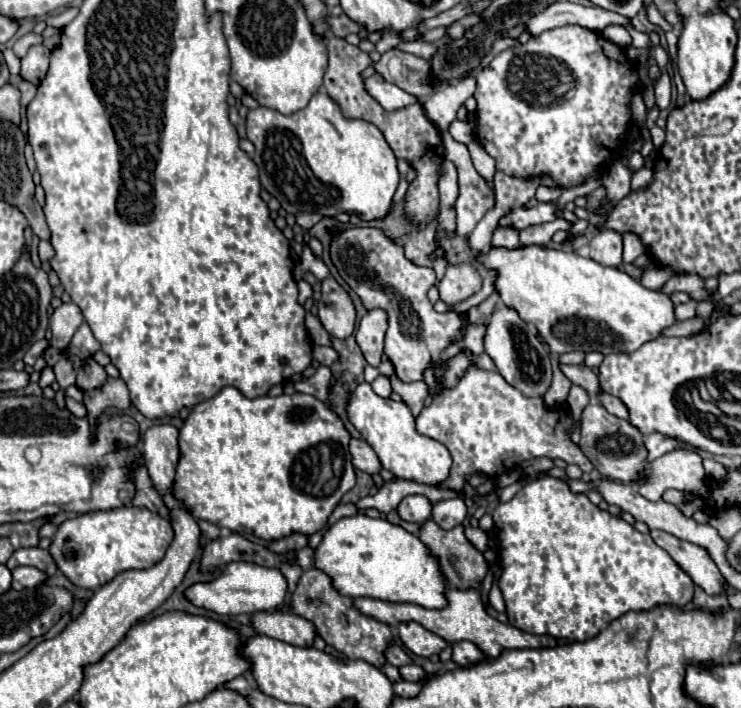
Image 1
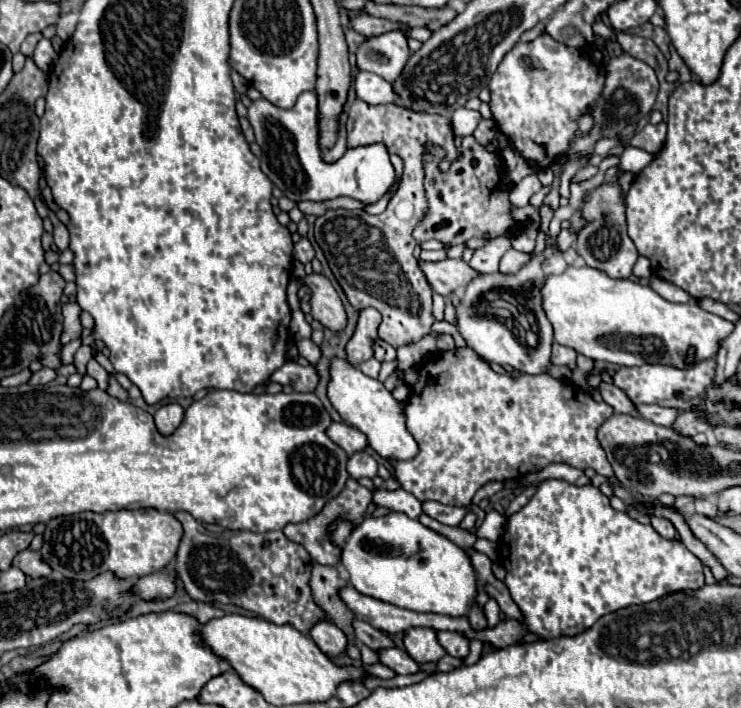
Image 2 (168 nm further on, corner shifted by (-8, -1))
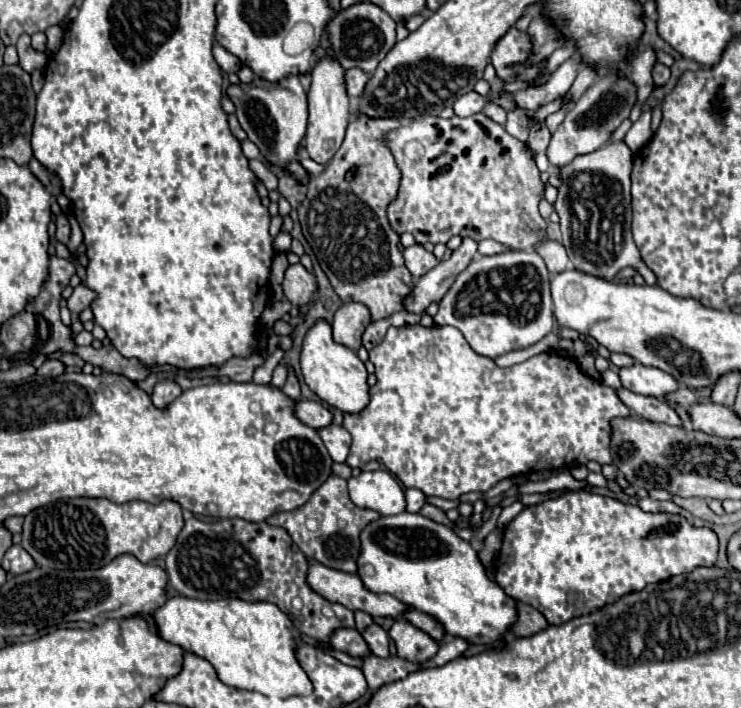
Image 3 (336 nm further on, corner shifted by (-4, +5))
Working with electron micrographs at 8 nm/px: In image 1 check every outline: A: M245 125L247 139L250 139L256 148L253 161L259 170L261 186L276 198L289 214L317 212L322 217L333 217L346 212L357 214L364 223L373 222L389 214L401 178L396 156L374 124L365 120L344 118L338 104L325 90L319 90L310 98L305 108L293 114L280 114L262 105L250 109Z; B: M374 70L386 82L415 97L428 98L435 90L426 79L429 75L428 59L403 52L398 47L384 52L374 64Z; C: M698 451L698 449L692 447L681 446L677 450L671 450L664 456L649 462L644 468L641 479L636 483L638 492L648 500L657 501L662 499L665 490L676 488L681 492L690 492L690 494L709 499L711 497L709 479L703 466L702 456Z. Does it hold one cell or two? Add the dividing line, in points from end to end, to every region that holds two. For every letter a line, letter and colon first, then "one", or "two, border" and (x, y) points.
A: one
B: one
C: one

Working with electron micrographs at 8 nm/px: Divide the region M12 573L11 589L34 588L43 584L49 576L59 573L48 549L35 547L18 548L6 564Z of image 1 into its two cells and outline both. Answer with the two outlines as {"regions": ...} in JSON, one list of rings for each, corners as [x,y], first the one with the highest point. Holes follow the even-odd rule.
{"regions":[[[[38,546],[18,548],[9,557],[5,565],[10,571],[16,567],[34,567],[37,568],[37,571],[44,572],[47,577],[59,573],[54,559],[49,555],[48,549],[44,550]]],[[[16,567],[12,571],[11,589],[21,590],[26,588],[34,588],[43,584],[47,575],[42,571],[37,571],[34,567]]]]}

